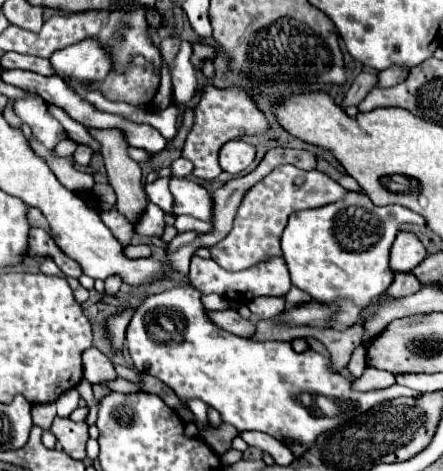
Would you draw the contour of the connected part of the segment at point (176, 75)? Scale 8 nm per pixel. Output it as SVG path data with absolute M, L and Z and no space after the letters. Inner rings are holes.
M182 41L180 43L180 51L176 53L174 65L170 69L172 73L172 87L174 87L174 101L176 103L188 103L194 93L196 93L196 73L194 67L190 65L190 51L192 43L190 41Z

